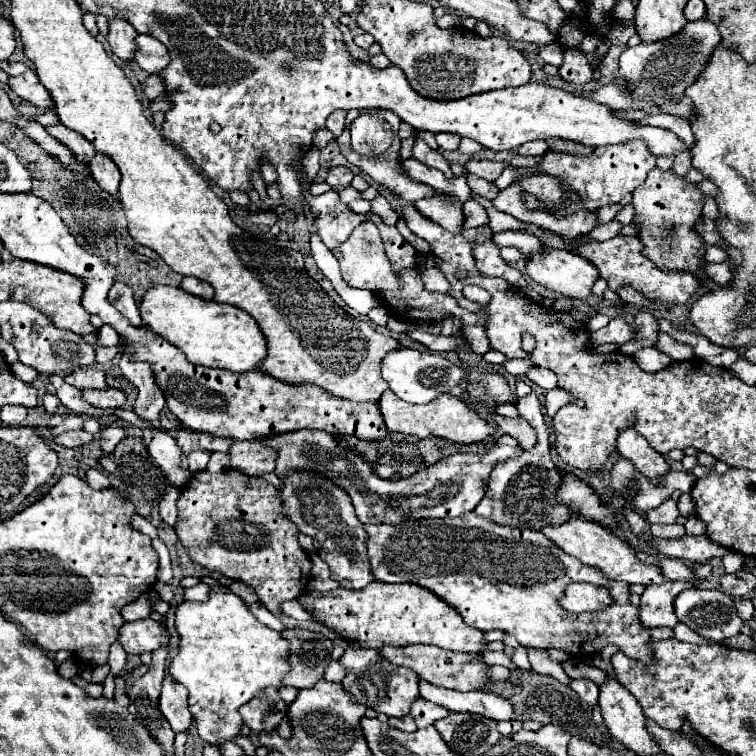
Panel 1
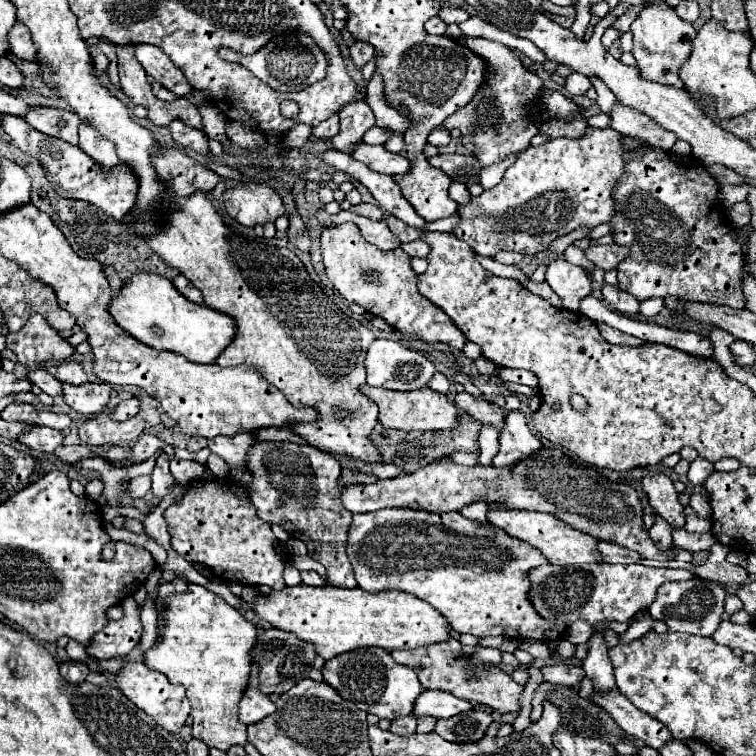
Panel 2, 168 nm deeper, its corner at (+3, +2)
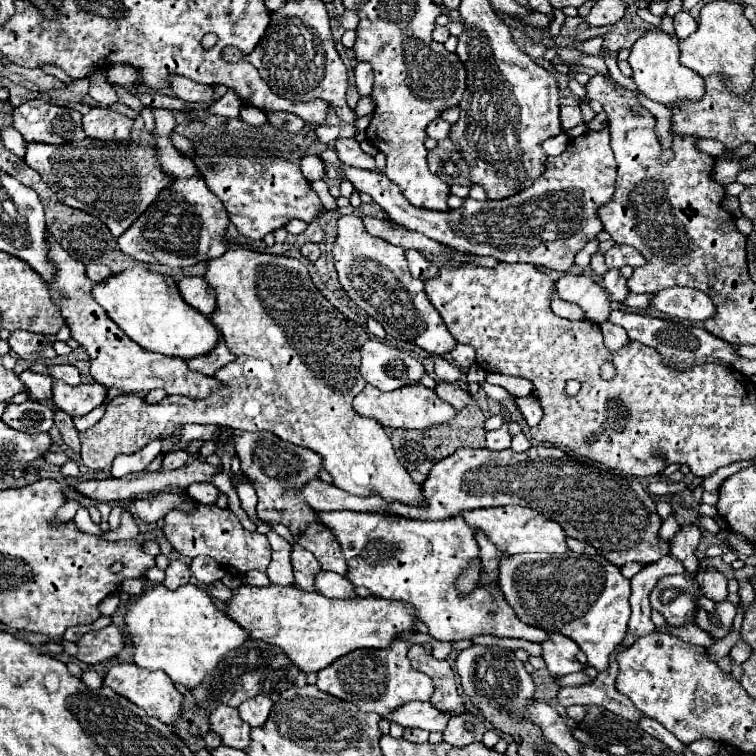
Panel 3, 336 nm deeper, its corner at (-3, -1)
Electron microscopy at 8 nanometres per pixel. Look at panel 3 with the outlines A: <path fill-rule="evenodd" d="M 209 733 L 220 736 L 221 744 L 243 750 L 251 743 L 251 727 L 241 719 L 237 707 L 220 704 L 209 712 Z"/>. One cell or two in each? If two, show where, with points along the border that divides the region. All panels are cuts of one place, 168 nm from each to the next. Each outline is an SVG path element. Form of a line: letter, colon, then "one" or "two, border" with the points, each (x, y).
A: one

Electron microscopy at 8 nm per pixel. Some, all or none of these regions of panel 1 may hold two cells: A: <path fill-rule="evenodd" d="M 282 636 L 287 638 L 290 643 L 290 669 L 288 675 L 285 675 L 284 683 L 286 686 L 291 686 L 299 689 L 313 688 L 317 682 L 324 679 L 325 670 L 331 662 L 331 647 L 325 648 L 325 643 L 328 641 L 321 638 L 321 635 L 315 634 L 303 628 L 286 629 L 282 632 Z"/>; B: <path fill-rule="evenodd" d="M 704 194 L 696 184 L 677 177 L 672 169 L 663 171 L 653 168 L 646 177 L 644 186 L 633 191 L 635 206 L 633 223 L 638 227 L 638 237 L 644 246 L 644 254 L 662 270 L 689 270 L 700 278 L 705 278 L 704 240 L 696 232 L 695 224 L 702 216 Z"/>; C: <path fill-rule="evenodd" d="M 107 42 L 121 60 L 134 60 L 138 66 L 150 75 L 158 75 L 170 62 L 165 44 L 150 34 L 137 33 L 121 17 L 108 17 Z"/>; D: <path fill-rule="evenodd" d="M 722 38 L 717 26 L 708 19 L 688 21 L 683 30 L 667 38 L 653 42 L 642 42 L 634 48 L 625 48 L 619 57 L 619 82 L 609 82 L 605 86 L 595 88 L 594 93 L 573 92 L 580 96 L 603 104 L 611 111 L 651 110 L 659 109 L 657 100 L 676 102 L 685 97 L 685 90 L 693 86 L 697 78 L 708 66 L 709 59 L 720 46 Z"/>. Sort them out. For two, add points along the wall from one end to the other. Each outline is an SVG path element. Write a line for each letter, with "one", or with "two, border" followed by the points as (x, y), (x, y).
A: one
B: one
C: two, border (138, 33), (133, 40), (133, 59)
D: one

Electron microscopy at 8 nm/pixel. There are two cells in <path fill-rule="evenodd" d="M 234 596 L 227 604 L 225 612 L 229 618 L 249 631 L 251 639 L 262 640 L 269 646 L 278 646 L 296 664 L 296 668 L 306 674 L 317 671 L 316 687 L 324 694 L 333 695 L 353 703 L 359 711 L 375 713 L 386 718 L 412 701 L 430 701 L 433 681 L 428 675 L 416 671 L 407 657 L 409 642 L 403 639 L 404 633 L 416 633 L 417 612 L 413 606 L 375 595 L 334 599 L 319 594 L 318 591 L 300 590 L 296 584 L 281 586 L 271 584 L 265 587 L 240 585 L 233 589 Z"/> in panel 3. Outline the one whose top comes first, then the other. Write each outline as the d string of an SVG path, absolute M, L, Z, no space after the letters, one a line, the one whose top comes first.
M296 584L265 587L240 585L225 612L229 618L249 631L251 639L262 640L269 646L278 646L306 674L321 671L336 659L356 649L384 649L404 633L416 633L417 612L413 606L375 595L334 599L318 591L300 590Z
M397 639L384 649L356 649L336 659L332 665L317 671L316 687L324 694L333 695L353 703L359 711L375 713L386 718L412 701L430 701L433 681L428 675L416 671L407 657L409 642Z

